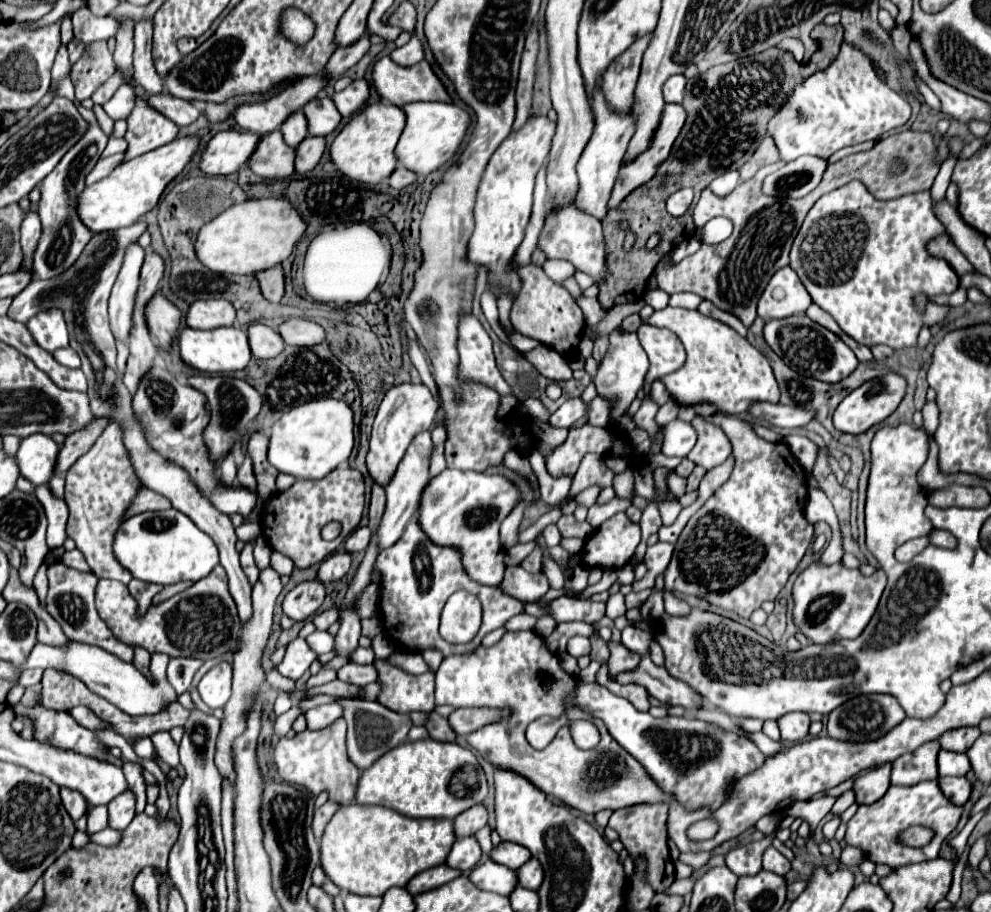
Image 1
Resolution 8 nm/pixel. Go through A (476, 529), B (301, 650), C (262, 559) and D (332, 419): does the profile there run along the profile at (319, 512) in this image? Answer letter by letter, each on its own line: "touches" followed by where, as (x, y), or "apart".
A: apart
B: apart
C: touches (267, 542)
D: touches (323, 476)

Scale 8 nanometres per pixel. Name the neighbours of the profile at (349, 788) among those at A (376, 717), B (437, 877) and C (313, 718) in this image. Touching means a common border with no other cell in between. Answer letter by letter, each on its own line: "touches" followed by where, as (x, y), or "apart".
A: touches (346, 746)
B: apart
C: touches (324, 727)

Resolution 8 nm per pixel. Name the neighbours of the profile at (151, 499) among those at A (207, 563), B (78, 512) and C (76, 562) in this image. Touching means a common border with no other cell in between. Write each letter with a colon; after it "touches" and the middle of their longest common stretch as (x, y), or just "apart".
A: touches (147, 510)
B: touches (130, 503)
C: apart

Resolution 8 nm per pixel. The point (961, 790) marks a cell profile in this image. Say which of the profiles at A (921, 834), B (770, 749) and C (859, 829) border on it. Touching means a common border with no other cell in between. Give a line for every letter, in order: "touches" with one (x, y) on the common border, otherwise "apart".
A: apart
B: apart
C: touches (946, 795)

